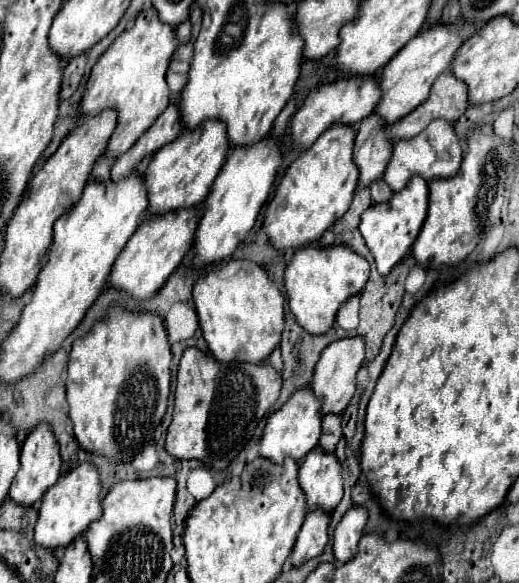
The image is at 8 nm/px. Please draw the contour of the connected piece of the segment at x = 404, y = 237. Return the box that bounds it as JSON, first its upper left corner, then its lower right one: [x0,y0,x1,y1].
[359,176,429,276]

